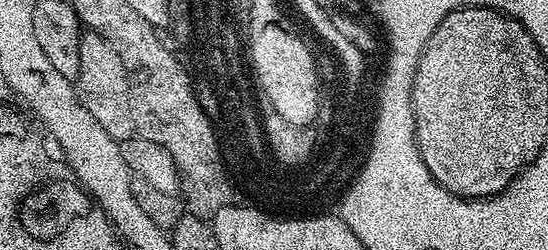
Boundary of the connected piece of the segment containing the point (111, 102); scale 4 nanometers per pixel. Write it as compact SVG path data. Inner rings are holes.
M88 30L80 34L79 48L81 49L81 69L77 69L77 77L73 80L75 98L81 101L89 117L93 117L93 121L97 121L97 125L101 125L105 133L109 133L109 137L117 141L132 138L132 119L131 115L128 115L127 88L123 79L123 70L119 65L119 59L115 58L114 51L111 51L109 41L105 41L105 37L101 37L96 31Z

